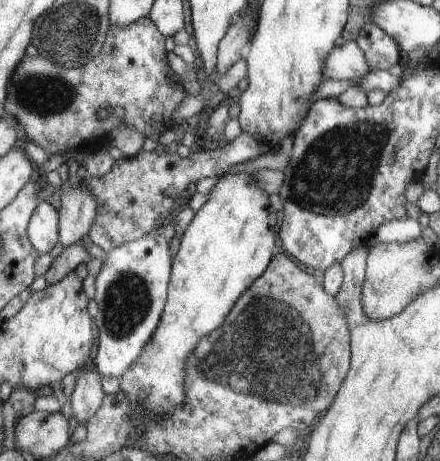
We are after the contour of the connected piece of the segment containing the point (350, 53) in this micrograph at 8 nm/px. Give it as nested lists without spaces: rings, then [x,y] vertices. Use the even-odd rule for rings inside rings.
[[[344,41],[342,46],[334,48],[326,57],[322,76],[332,80],[350,80],[365,75],[369,71],[361,49],[355,41]]]

